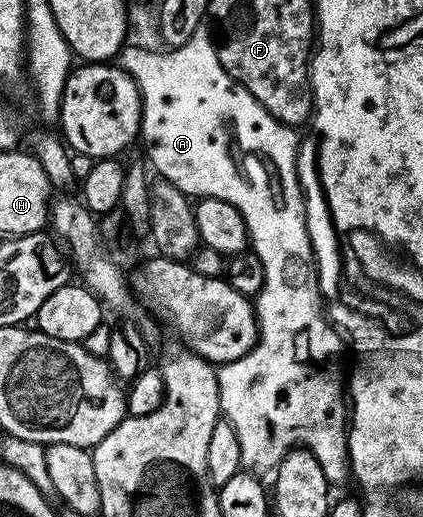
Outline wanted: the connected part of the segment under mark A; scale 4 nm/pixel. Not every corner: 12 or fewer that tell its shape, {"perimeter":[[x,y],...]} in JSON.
{"perimeter":[[211,32],[123,46],[149,166],[244,217],[258,342],[218,372],[243,460],[348,479],[295,128]]}

